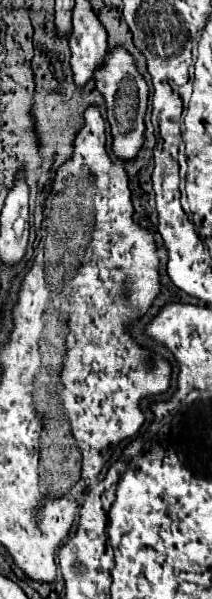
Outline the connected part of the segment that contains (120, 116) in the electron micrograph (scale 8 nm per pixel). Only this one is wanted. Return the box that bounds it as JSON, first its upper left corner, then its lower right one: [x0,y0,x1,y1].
[94,48,148,162]

